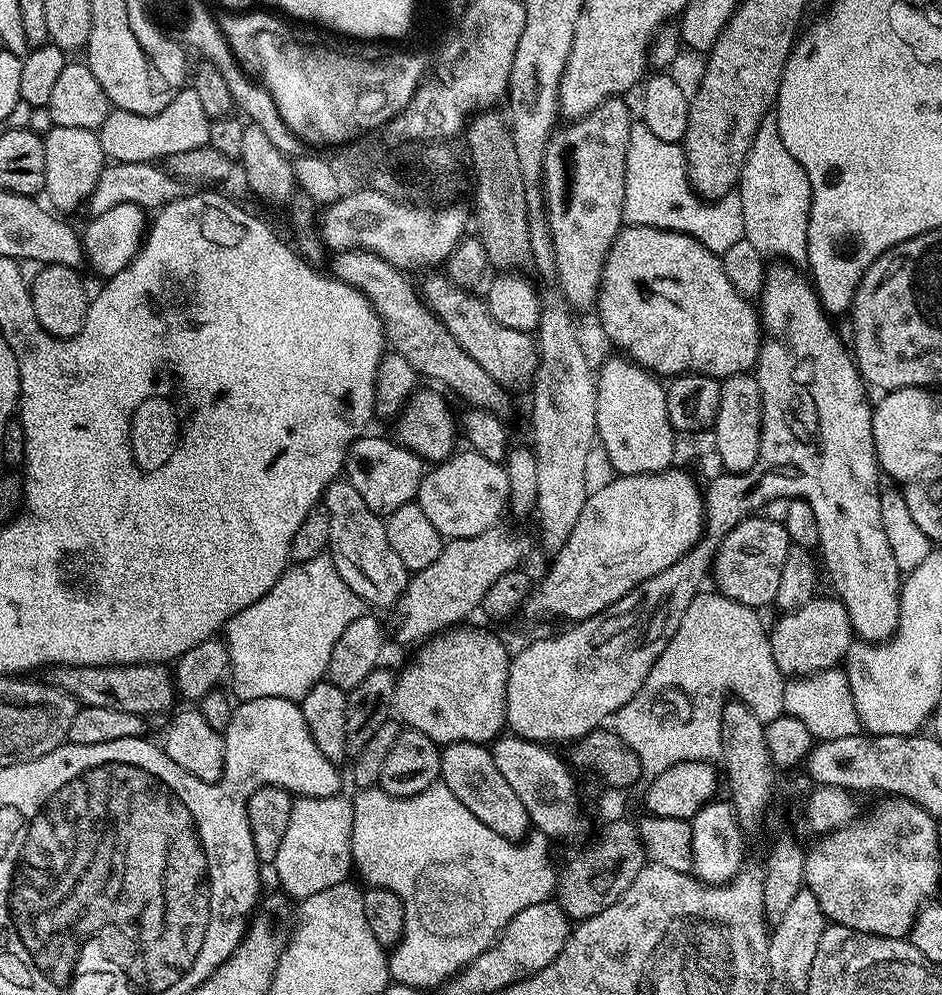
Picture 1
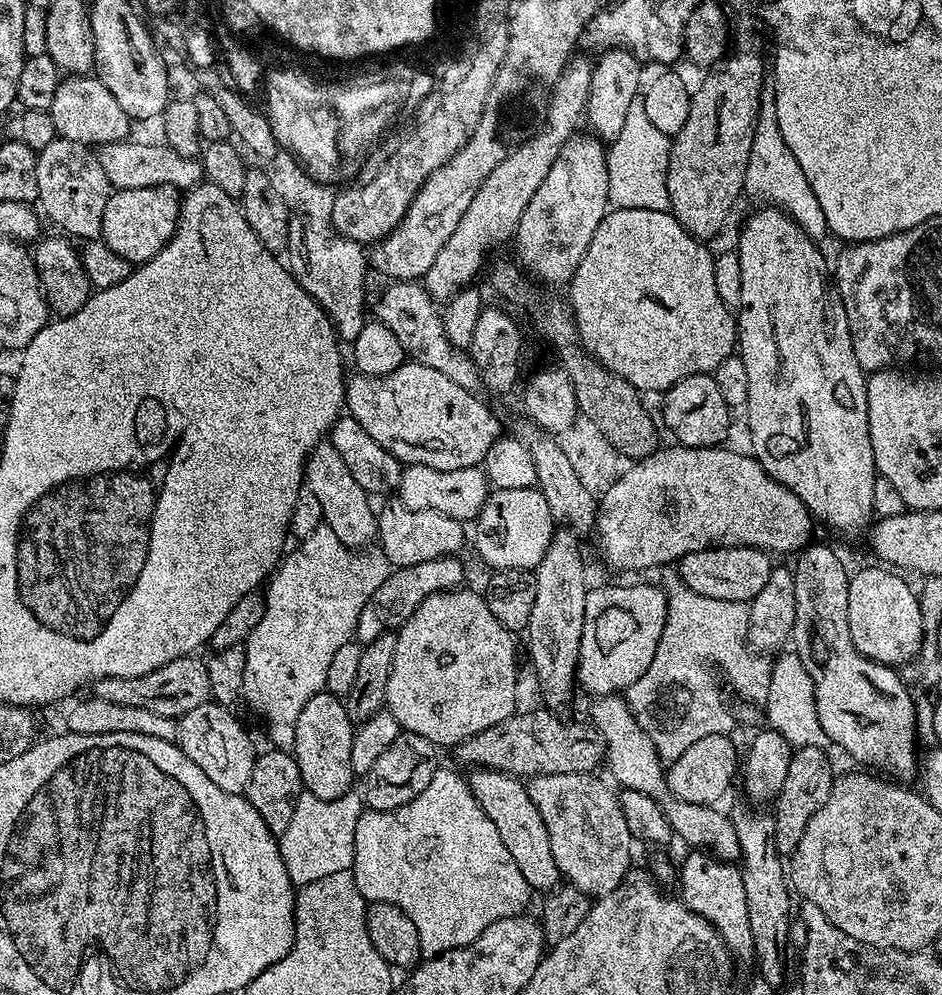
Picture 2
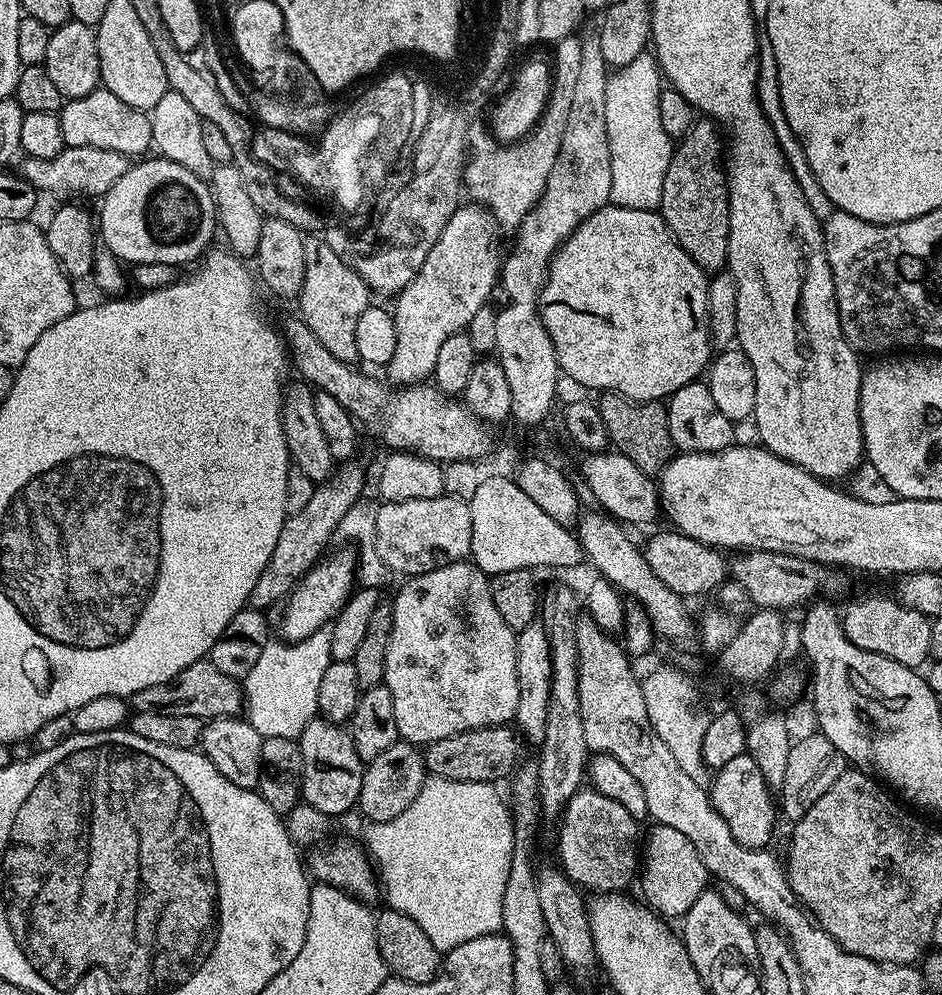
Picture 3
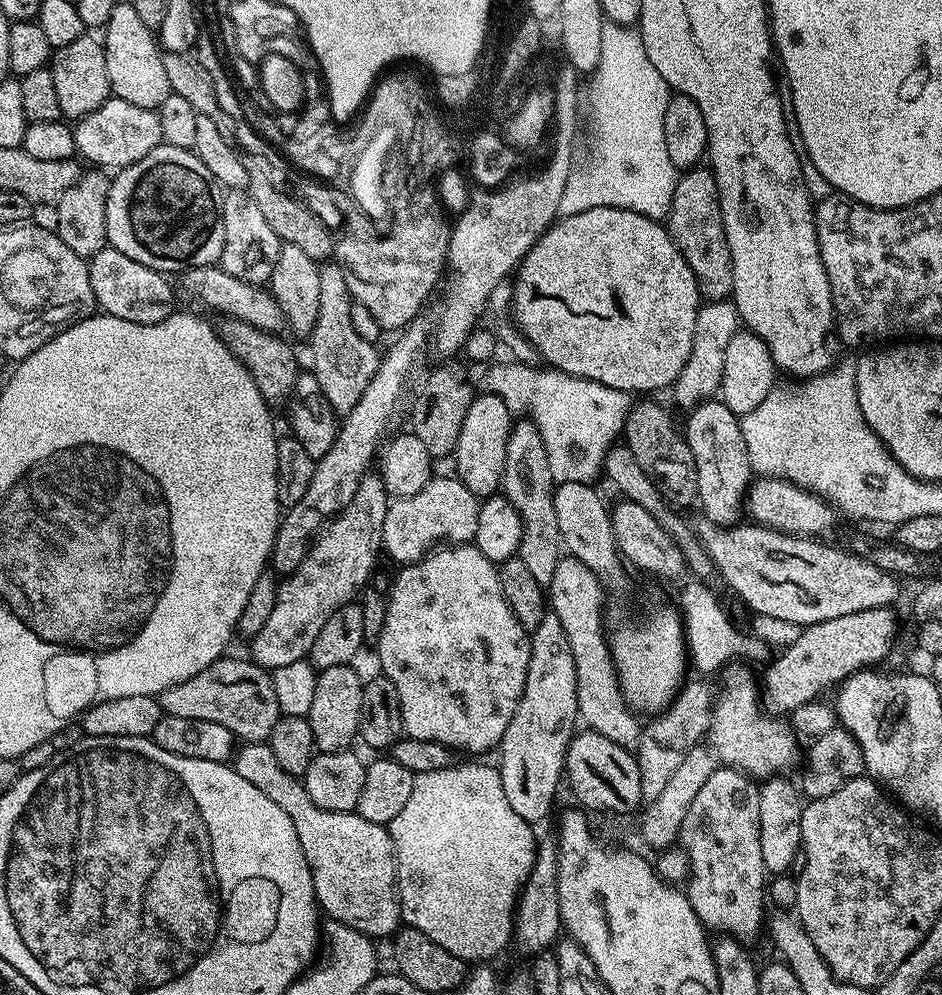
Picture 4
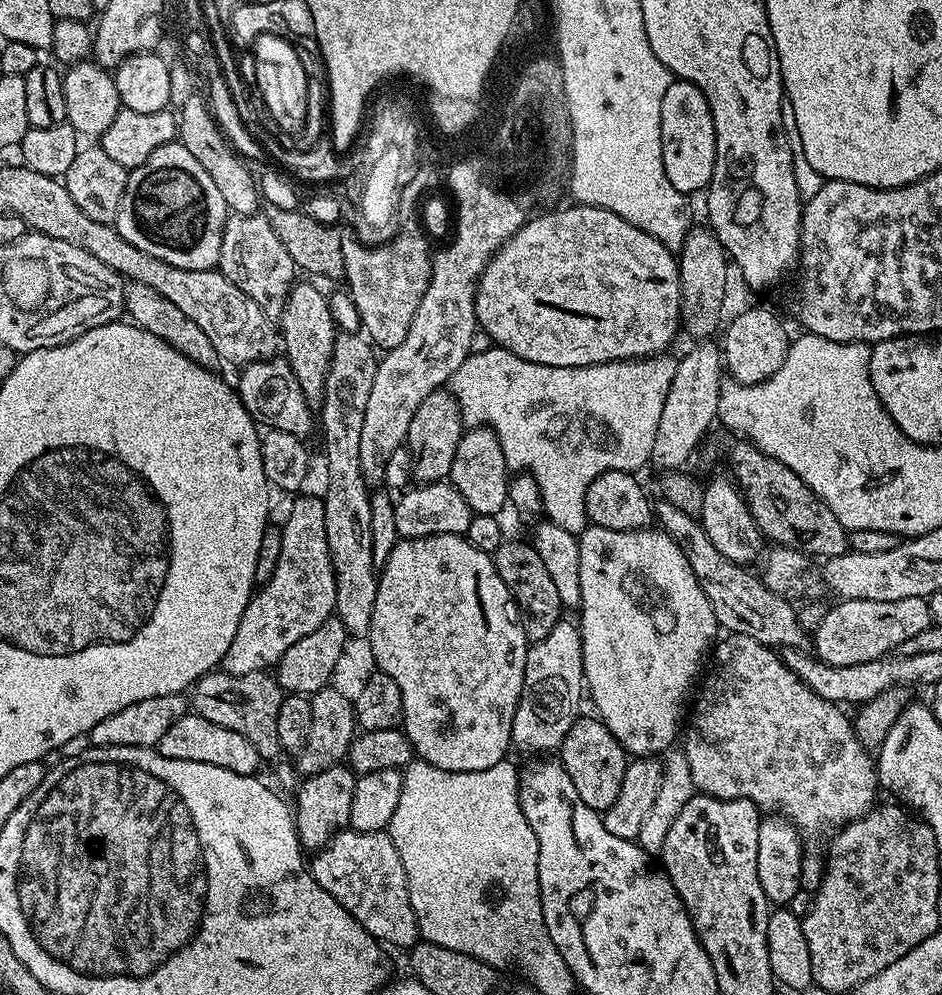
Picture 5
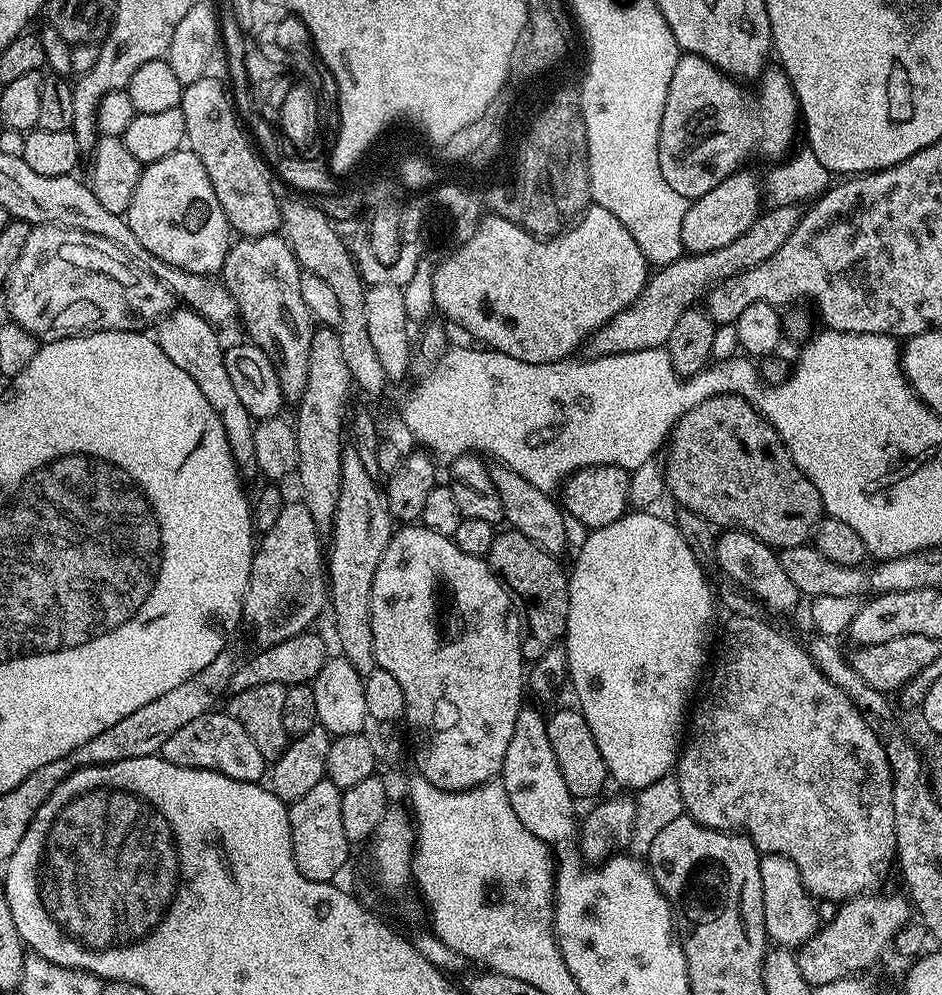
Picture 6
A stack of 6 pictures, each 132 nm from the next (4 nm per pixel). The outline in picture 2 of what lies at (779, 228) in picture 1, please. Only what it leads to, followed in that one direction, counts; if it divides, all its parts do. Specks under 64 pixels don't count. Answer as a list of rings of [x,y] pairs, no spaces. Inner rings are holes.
[[[765,86],[760,99],[758,118],[754,126],[754,142],[750,146],[750,162],[746,166],[744,179],[744,192],[752,195],[756,200],[764,200],[765,205],[778,208],[787,214],[810,239],[817,242],[823,241],[823,236],[829,235],[826,214],[822,214],[822,205],[819,204],[814,190],[810,190],[810,182],[806,182],[806,174],[802,174],[802,166],[798,166],[798,158],[790,154],[790,146],[782,138],[782,130],[778,130],[778,110],[776,109],[776,91],[771,86]]]

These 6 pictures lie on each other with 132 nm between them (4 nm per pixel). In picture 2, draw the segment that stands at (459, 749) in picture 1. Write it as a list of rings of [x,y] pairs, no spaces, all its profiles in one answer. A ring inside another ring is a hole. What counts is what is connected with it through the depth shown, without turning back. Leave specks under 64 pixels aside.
[[[489,768],[469,771],[466,779],[468,789],[482,810],[486,810],[486,818],[494,822],[506,850],[510,850],[510,858],[518,862],[518,870],[522,878],[526,878],[529,889],[536,891],[537,888],[543,894],[551,893],[561,883],[562,877],[558,862],[554,862],[554,853],[550,850],[550,834],[546,834],[546,822],[542,822],[542,814],[538,814],[538,806],[534,806],[530,798],[527,783],[521,777]]]

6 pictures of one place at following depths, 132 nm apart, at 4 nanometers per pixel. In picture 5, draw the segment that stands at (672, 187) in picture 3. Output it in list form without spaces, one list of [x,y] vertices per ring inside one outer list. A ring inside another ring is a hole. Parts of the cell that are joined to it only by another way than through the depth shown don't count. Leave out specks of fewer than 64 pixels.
[[[693,226],[688,230],[684,244],[678,250],[680,266],[680,322],[682,332],[696,342],[704,342],[721,331],[724,316],[724,295],[728,288],[730,257],[718,242],[712,229],[707,226]]]

